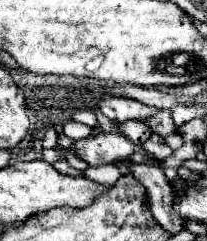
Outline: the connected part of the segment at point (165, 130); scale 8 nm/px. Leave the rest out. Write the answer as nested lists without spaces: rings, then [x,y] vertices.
[[[162,109],[160,115],[152,115],[152,119],[144,119],[144,123],[146,123],[154,133],[158,133],[160,137],[172,135],[172,131],[174,131],[174,127],[176,127],[168,109]]]

